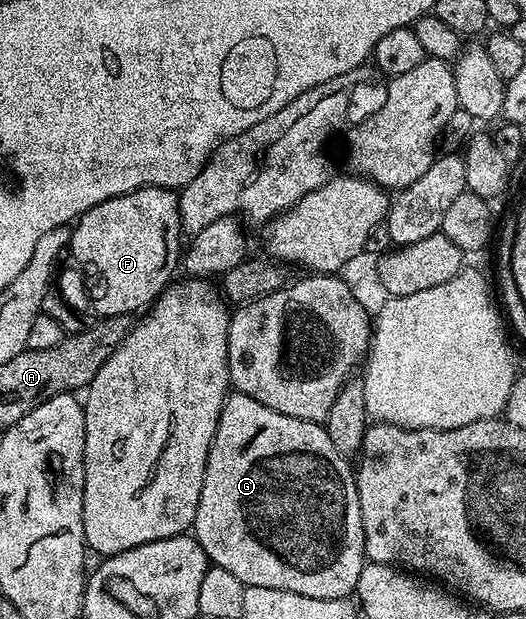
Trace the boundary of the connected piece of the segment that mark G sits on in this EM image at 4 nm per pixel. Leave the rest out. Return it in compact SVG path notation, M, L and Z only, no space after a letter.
M237 391L231 392L222 404L220 419L216 427L216 435L212 439L212 447L208 451L204 483L200 491L200 503L196 507L192 536L200 543L206 553L206 560L211 566L218 566L230 571L242 581L244 586L275 588L276 591L295 592L296 595L310 596L312 599L340 600L349 598L355 592L357 579L361 569L368 561L364 547L364 527L360 519L360 499L354 482L354 469L336 443L328 435L325 424L304 419L292 419L292 415L280 415L280 411L272 411L256 399Z

